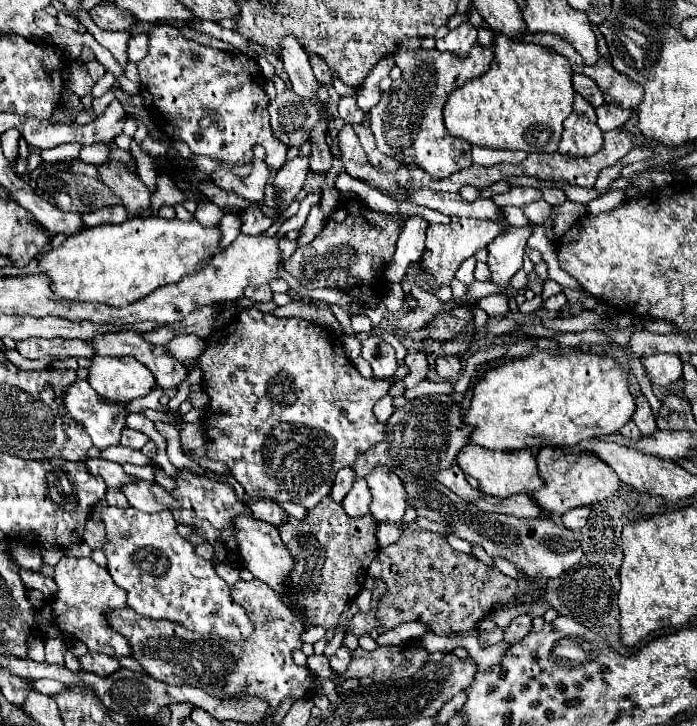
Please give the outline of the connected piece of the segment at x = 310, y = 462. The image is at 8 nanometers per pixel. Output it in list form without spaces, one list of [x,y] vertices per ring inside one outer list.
[[[245,308],[231,324],[219,328],[207,342],[205,342],[205,352],[199,356],[199,366],[203,368],[203,390],[209,396],[209,408],[203,418],[203,428],[207,434],[207,456],[211,460],[221,460],[227,466],[227,472],[243,486],[245,494],[253,500],[273,500],[273,502],[295,502],[305,508],[315,508],[325,496],[329,496],[333,480],[337,472],[345,466],[351,466],[355,458],[375,444],[385,440],[385,424],[379,422],[373,414],[373,406],[377,400],[381,400],[389,388],[389,380],[367,380],[363,378],[357,368],[351,364],[351,360],[345,356],[345,350],[341,346],[341,340],[325,330],[319,324],[301,320],[301,318],[277,318],[271,314],[261,314],[257,308]]]

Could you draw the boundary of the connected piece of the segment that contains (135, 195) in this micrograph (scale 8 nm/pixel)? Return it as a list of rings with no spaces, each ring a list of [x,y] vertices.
[[[109,162],[99,166],[99,174],[101,180],[113,190],[113,194],[121,198],[129,218],[151,214],[151,192],[121,162]]]

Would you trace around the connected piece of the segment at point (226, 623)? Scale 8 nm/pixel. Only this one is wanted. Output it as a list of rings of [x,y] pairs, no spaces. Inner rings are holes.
[[[105,508],[107,528],[105,556],[113,582],[127,592],[127,606],[141,616],[167,618],[201,634],[221,636],[231,642],[247,640],[253,622],[245,610],[229,598],[229,586],[215,572],[211,560],[195,554],[195,548],[177,532],[171,512],[147,514],[135,508]]]

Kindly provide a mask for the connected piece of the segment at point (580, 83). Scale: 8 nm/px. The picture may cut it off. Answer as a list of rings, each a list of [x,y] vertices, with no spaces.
[[[575,74],[575,76],[573,76],[573,86],[575,86],[575,92],[577,92],[577,94],[581,94],[589,104],[593,104],[593,108],[597,108],[597,106],[603,104],[601,90],[599,90],[597,84],[595,84],[593,80],[589,80],[587,76]]]

